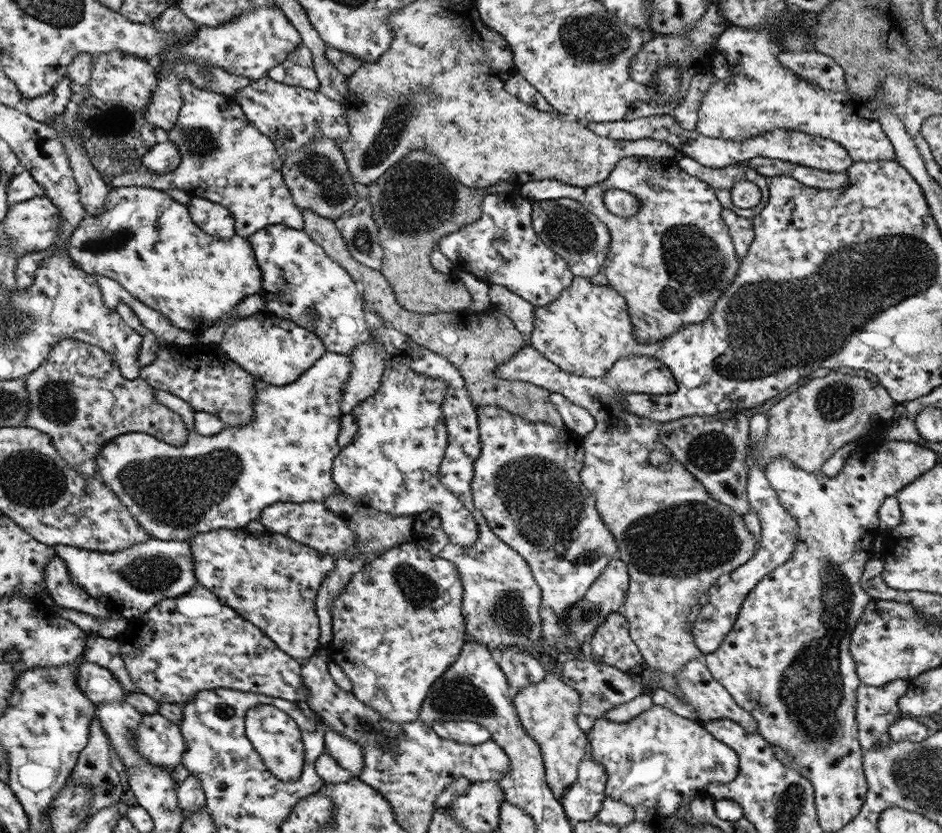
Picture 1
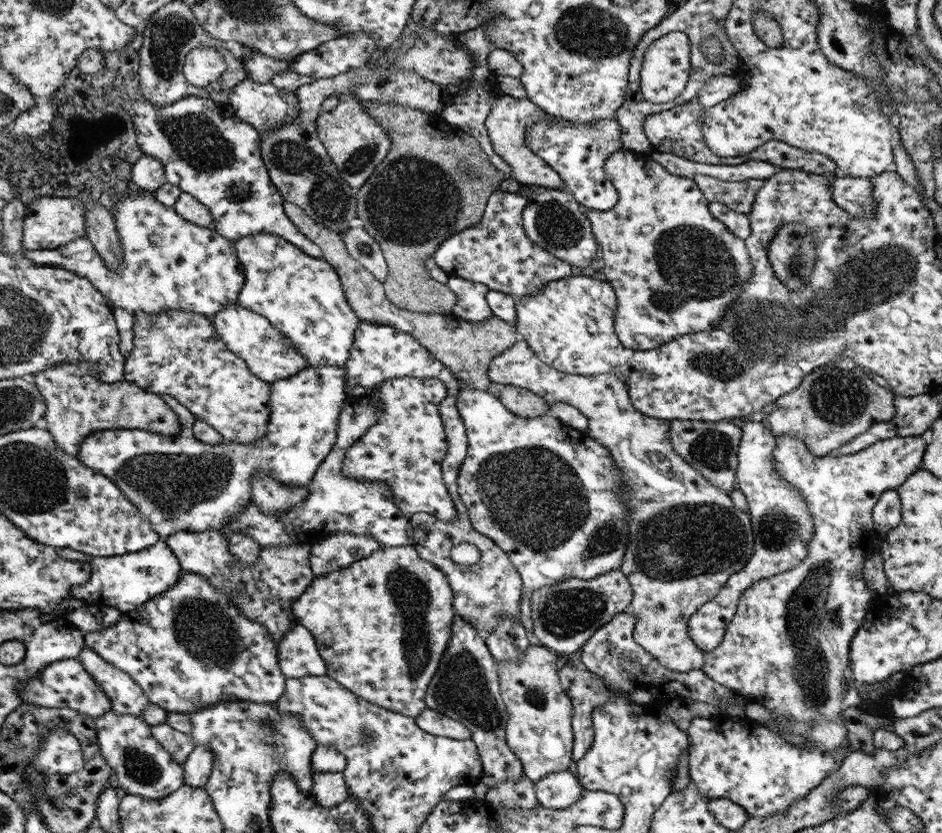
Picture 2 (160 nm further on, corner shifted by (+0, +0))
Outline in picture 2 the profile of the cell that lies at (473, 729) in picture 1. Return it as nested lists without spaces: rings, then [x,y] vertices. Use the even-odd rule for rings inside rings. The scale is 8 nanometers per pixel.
[[[429,706],[415,720],[422,729],[434,736],[450,737],[454,740],[470,739],[470,731],[461,722],[440,714]]]

